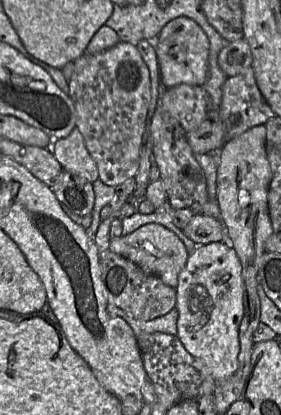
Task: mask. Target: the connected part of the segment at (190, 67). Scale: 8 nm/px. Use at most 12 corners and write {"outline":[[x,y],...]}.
{"outline":[[192,19],[153,41],[162,89],[203,85],[209,40]]}

